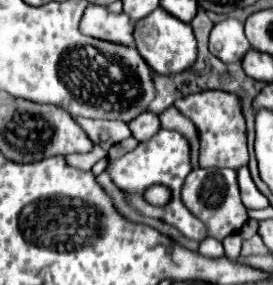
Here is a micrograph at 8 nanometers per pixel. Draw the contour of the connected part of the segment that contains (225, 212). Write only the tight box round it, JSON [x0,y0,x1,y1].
[182,169,248,241]

